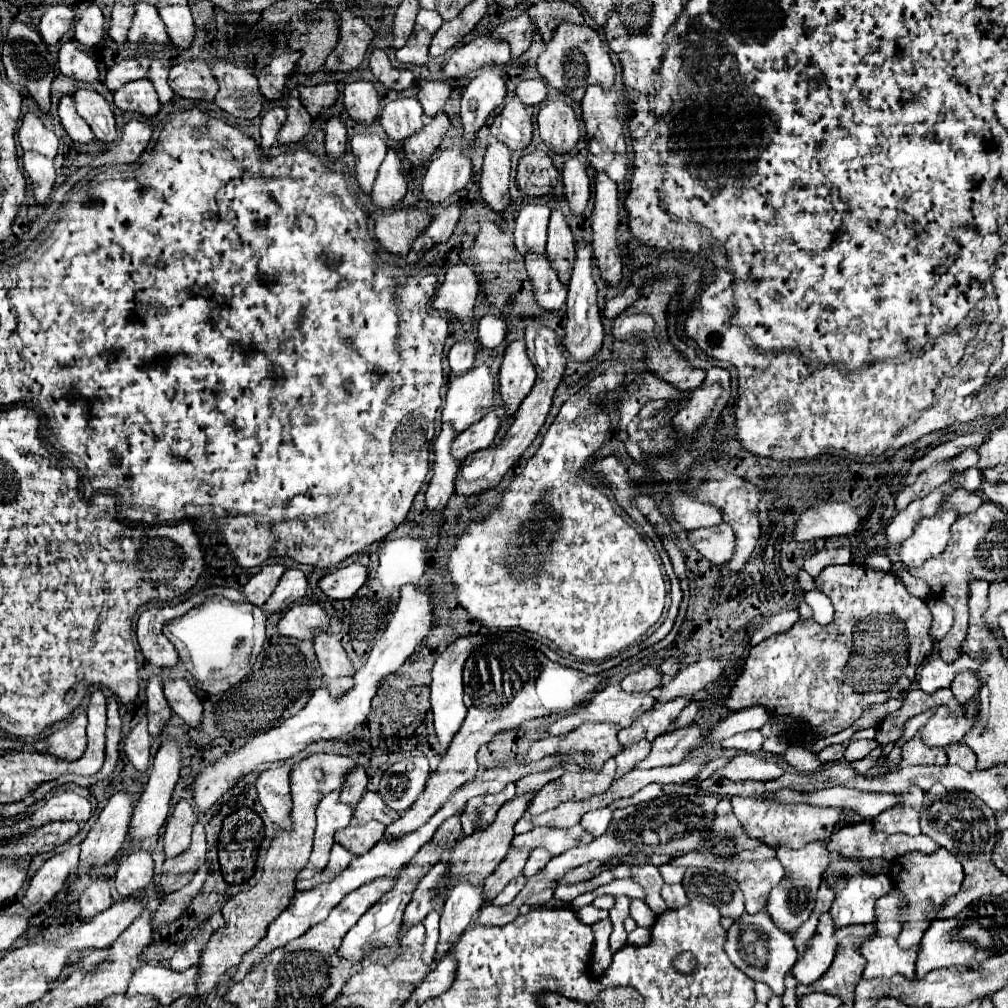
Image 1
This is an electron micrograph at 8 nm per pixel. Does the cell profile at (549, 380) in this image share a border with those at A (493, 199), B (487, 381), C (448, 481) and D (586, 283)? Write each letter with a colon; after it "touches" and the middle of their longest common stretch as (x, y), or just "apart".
A: apart
B: apart
C: touches (456, 476)
D: touches (563, 348)

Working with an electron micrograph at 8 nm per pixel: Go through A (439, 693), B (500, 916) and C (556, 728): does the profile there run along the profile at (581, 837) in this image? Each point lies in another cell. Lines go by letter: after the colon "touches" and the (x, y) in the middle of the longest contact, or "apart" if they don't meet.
A: apart
B: touches (573, 847)
C: apart

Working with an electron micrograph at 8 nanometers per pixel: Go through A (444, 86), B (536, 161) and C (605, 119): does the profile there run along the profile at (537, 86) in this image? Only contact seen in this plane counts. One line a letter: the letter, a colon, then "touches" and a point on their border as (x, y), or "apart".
A: apart
B: apart
C: apart

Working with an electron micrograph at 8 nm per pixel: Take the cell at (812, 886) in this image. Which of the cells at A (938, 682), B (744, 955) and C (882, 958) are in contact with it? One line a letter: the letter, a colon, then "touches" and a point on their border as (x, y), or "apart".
A: apart
B: touches (775, 923)
C: apart

